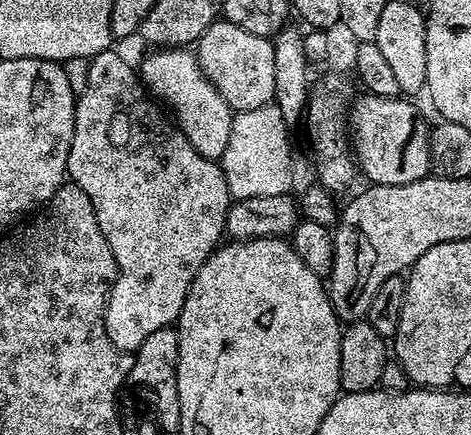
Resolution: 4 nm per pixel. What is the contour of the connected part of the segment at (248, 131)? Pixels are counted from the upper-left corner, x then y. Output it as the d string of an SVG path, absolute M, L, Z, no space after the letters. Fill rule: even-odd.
M275 104L239 111L233 116L230 139L218 162L232 201L293 192L292 141L288 135L290 128Z

